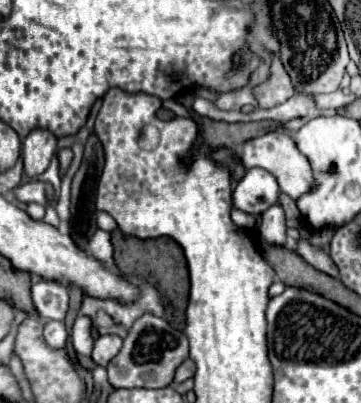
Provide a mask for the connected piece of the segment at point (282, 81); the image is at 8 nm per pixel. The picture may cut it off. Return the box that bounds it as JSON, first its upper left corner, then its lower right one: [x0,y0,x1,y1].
[254,58,294,108]

